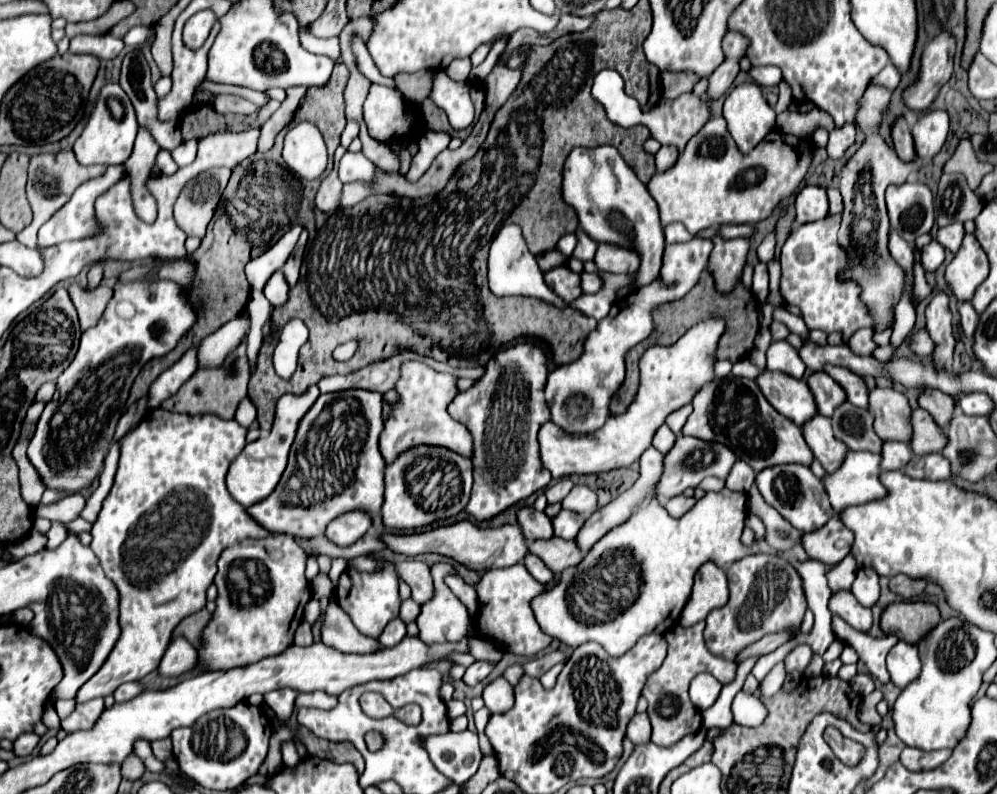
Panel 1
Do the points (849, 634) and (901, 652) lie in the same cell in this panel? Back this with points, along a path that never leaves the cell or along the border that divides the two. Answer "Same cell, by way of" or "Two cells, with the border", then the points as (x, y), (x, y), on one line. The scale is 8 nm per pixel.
Two cells, with the border (891, 681), (891, 677), (887, 668), (886, 657), (887, 654), (890, 652), (890, 649), (895, 645), (895, 642), (898, 642), (899, 640)

